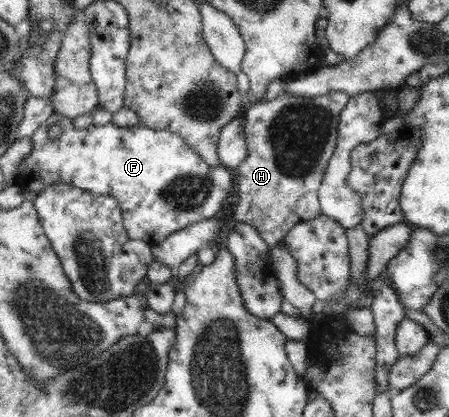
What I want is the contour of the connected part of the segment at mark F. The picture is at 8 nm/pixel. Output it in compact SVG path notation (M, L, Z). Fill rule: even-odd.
M56 112L48 117L30 137L32 152L24 157L16 175L16 185L25 190L32 182L40 182L41 190L51 184L71 184L96 196L111 196L117 200L122 213L123 227L134 240L143 240L150 245L158 244L173 232L182 230L204 218L212 218L226 200L232 188L233 174L225 166L210 166L194 152L181 136L164 129L153 129L140 124L120 127L110 122L102 126L94 124L76 129L72 119ZM58 124L63 134L58 139L48 137L47 128Z

